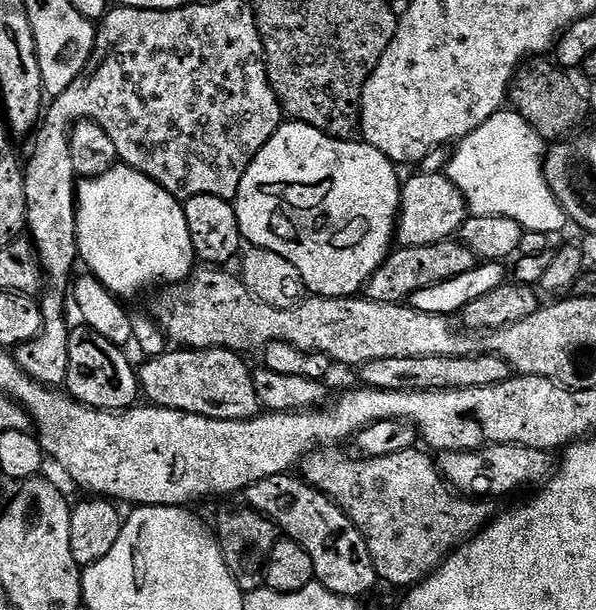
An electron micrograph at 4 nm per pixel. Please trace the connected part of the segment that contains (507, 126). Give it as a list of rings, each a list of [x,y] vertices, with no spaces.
[[[501,111],[490,115],[490,119],[486,119],[486,123],[482,123],[470,135],[463,137],[451,150],[446,175],[464,196],[464,202],[468,204],[471,216],[494,215],[514,219],[514,223],[518,223],[529,233],[555,235],[555,233],[563,231],[564,225],[569,224],[569,219],[564,213],[564,208],[558,203],[554,191],[550,191],[550,187],[546,183],[545,152],[546,142],[539,137],[538,131],[533,129],[520,113]]]

